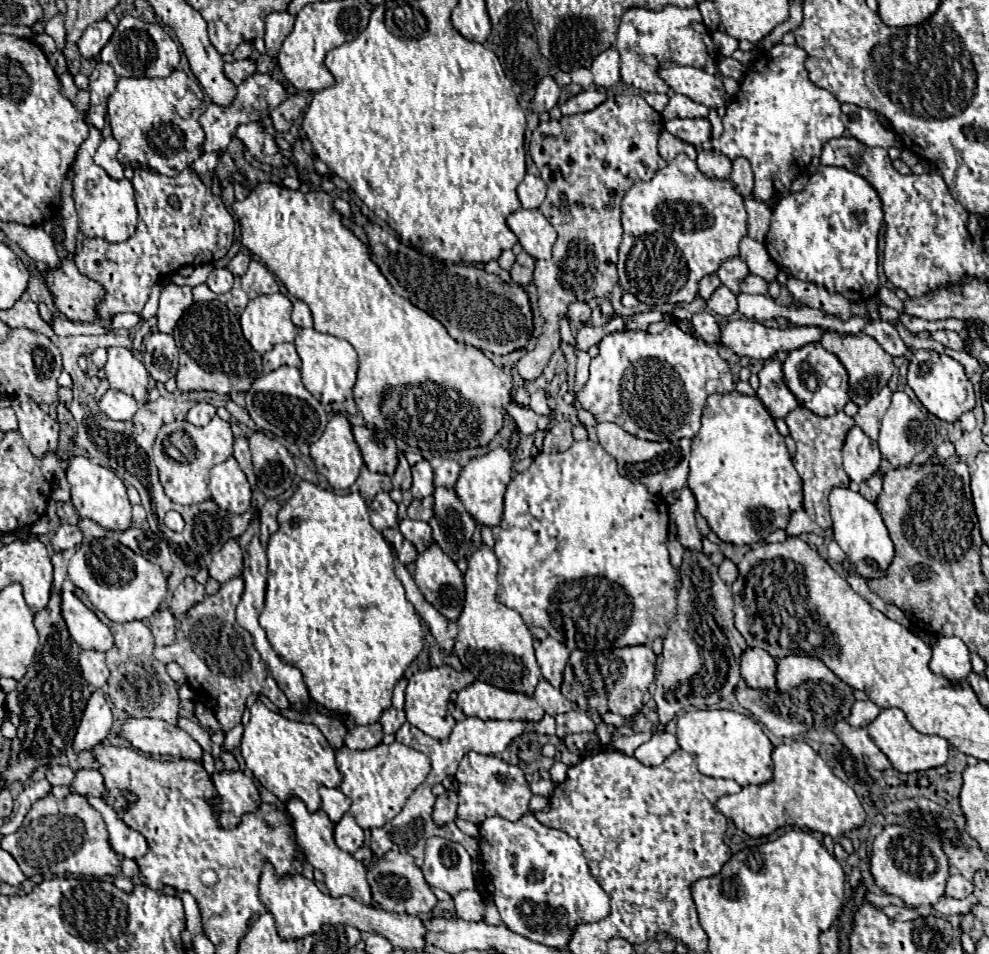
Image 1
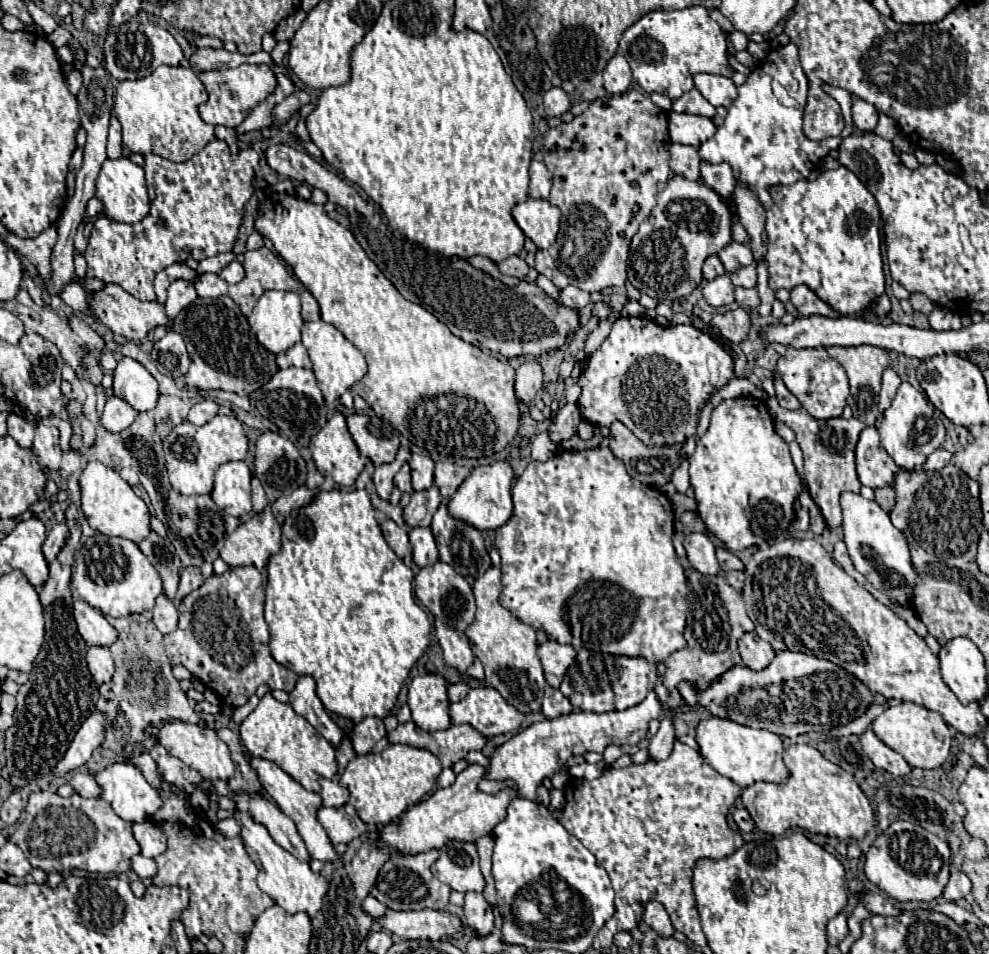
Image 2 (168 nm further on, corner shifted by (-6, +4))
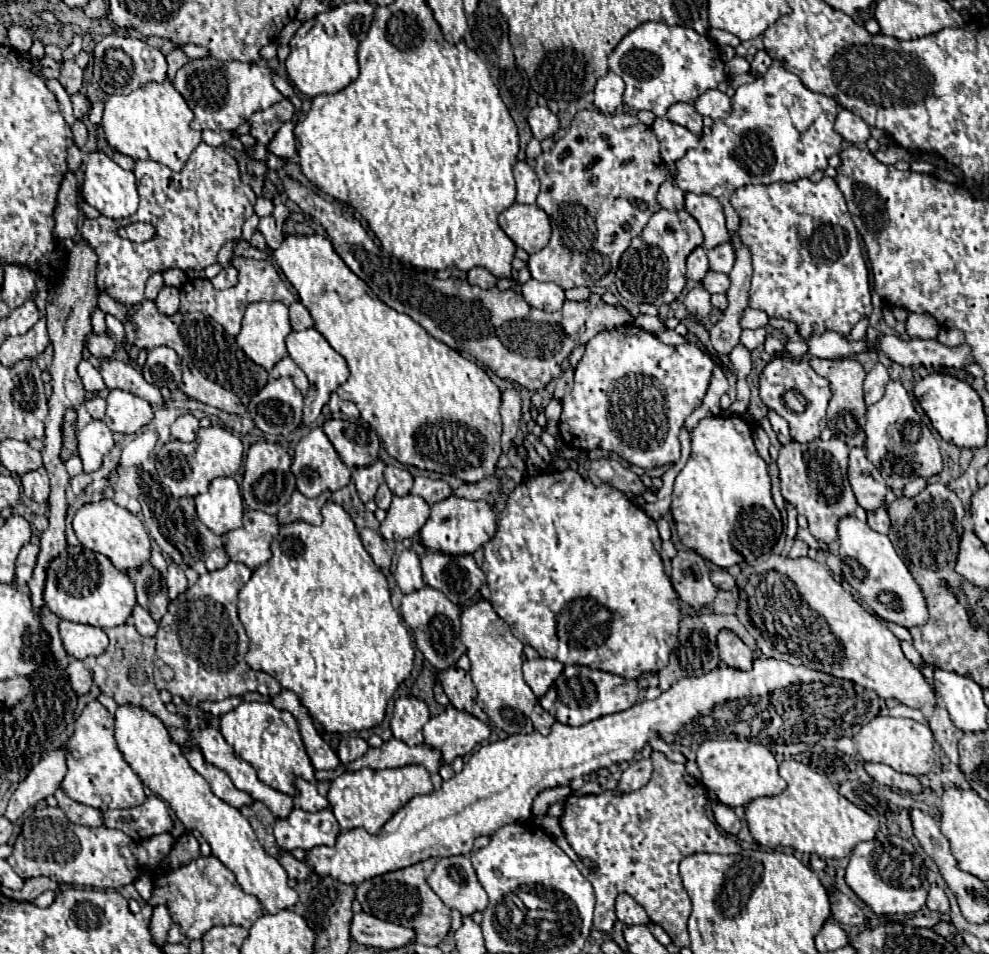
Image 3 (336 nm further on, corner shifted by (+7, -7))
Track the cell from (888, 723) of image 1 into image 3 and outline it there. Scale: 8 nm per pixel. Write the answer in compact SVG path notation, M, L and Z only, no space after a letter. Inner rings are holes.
M877 716L869 724L861 728L861 732L853 738L857 750L865 762L881 762L891 766L901 774L923 776L933 768L935 752L933 752L933 732L927 724L915 722L911 718L891 718L891 716Z

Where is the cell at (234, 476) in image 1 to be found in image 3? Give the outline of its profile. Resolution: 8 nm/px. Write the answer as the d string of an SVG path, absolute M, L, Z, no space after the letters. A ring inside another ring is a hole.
M215 478L209 490L195 498L195 504L199 520L219 536L241 526L243 496L233 478Z

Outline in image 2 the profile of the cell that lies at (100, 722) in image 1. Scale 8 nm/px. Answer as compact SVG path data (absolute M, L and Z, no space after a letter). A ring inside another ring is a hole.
M96 711L92 713L80 727L80 731L76 733L76 737L72 739L68 751L64 753L62 761L58 761L58 765L54 767L56 777L64 777L66 773L82 767L84 763L88 763L88 759L92 757L94 749L102 745L104 741L104 723L106 717Z

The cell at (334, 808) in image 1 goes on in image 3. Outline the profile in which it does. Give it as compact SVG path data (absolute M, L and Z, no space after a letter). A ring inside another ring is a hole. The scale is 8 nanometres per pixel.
M297 778L295 786L299 790L299 794L295 796L295 806L297 808L301 808L305 812L319 812L319 810L329 808L327 798L317 792L317 786L315 784L311 784L311 782L303 780L303 778Z

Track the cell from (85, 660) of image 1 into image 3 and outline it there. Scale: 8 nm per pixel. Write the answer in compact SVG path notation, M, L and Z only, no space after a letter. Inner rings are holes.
M71 660L71 664L67 666L65 670L69 674L69 680L71 680L71 686L77 694L87 694L91 690L91 684L93 684L93 674L91 670L81 662L81 660Z

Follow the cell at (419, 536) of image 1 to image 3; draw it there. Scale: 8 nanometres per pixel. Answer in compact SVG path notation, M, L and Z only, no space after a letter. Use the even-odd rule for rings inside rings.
M403 550L397 560L397 570L395 570L395 582L403 594L413 592L417 588L423 588L423 576L421 576L421 564L419 556L413 550Z

